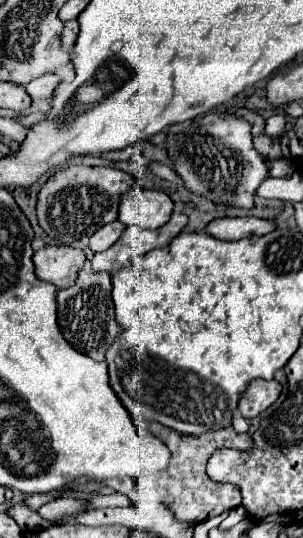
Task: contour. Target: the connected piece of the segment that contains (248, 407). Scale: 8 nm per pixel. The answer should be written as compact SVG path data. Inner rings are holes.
M253 380L245 394L241 394L239 412L243 418L255 418L267 410L281 394L281 384L277 380Z

